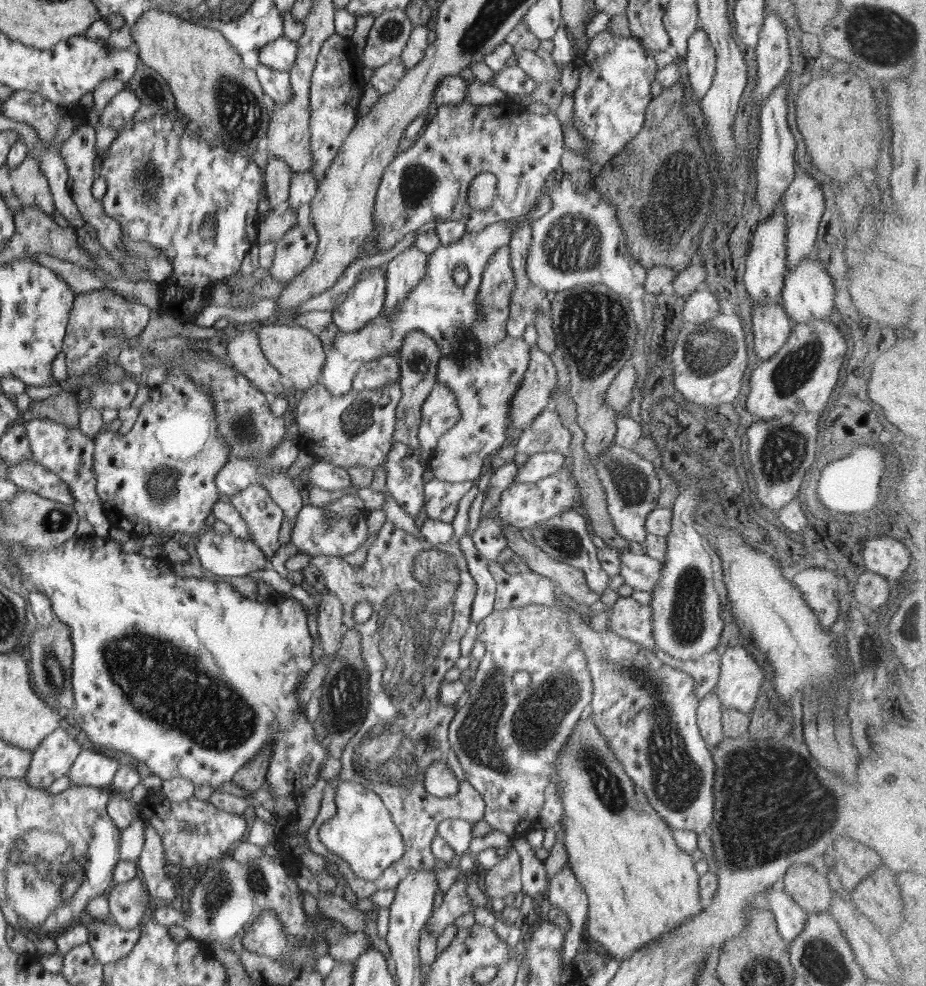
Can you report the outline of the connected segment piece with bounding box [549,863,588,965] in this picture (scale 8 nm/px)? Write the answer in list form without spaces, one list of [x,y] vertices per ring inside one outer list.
[[[567,863],[560,873],[552,877],[549,883],[551,906],[566,912],[572,923],[570,931],[565,933],[564,952],[559,960],[561,965],[568,965],[580,952],[578,948],[582,947],[580,942],[582,942],[588,912],[587,894]]]

